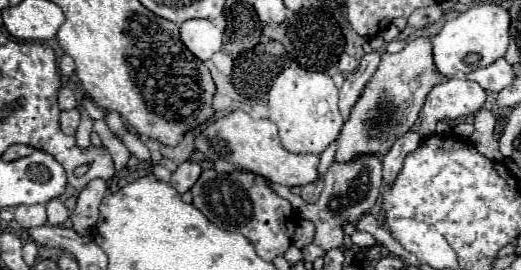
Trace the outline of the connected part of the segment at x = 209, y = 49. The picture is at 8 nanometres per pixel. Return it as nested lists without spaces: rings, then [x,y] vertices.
[[[189,19],[181,25],[181,41],[201,61],[211,59],[223,47],[223,31],[207,19]]]

